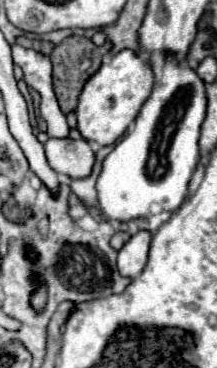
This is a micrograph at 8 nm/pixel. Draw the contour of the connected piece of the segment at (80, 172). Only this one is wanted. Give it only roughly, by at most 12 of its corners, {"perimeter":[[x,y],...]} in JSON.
{"perimeter":[[47,139],[49,165],[71,179],[91,173],[85,139]]}

